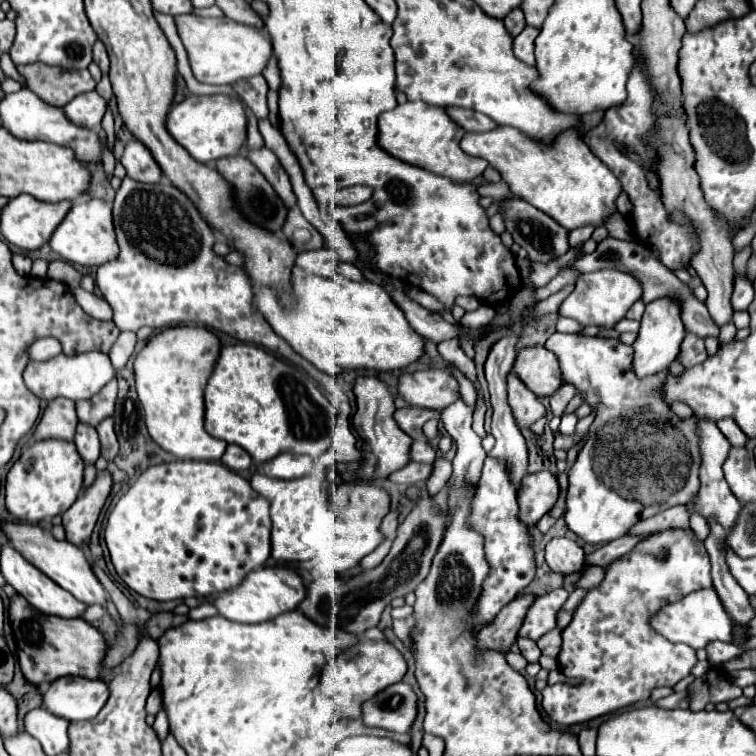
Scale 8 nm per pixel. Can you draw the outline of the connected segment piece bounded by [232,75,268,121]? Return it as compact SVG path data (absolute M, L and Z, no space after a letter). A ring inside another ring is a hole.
M256 75L254 79L240 79L232 87L244 99L244 103L252 109L252 113L256 115L258 121L268 117L268 103L266 103L268 85L262 75Z

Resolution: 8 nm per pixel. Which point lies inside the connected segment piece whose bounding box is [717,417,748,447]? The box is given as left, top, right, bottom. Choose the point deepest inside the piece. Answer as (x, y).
(733, 433)

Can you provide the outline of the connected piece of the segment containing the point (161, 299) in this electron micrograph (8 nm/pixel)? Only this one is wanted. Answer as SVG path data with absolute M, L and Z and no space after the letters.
M124 177L120 189L116 191L112 215L114 215L114 231L116 231L116 241L120 245L120 255L114 261L98 267L96 285L102 293L102 297L114 309L114 323L122 331L138 331L140 327L146 327L146 325L156 327L156 329L168 329L168 327L176 327L176 325L206 325L210 329L222 331L240 341L256 343L256 345L262 345L262 347L282 355L284 359L302 367L312 379L322 383L332 401L344 399L342 391L336 389L334 377L326 375L324 371L318 371L312 363L308 363L302 355L298 355L258 315L258 311L252 305L254 285L252 285L246 269L230 265L224 261L224 257L214 253L214 249L212 249L216 243L214 229L202 219L200 211L180 189L176 189L174 185L164 185L164 183L146 185L146 183L138 183L130 177Z

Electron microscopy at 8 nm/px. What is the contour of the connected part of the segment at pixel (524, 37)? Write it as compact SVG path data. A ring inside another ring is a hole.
M526 27L516 39L514 39L514 55L518 55L520 61L526 65L534 65L534 39L538 37L536 27Z

